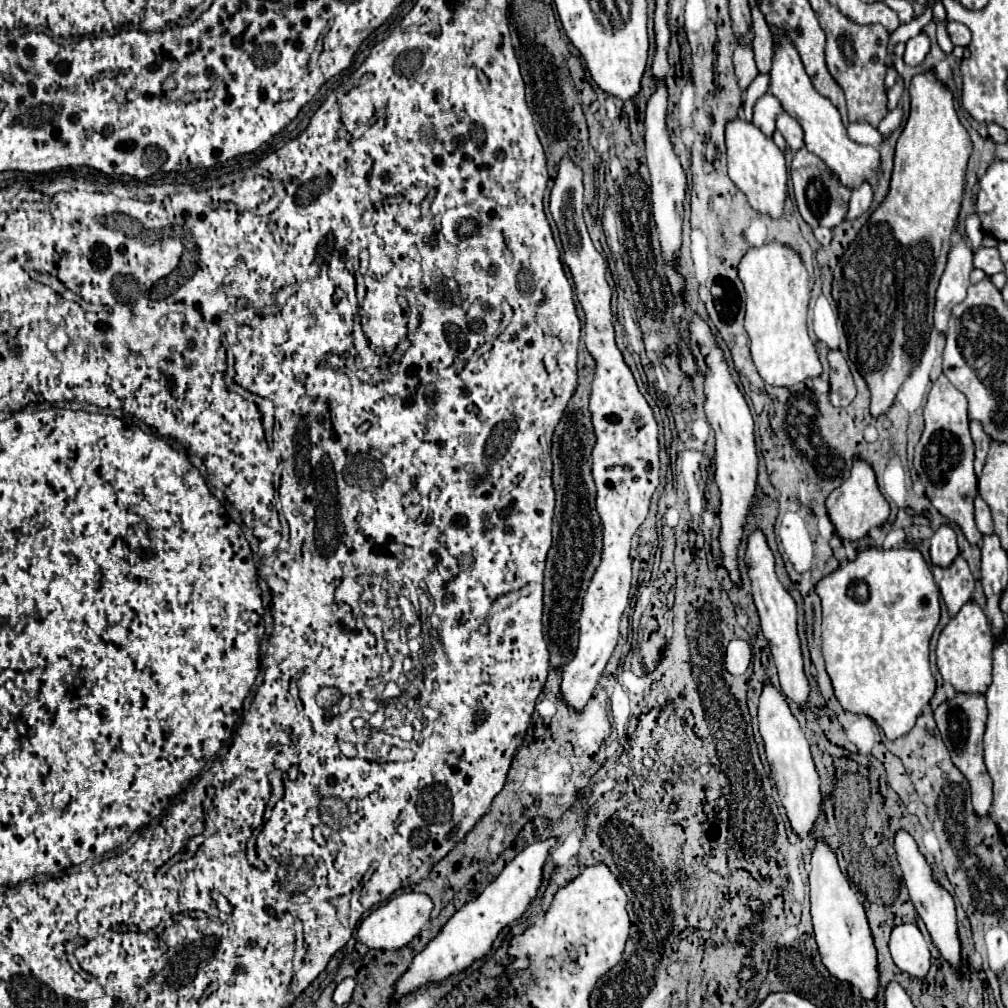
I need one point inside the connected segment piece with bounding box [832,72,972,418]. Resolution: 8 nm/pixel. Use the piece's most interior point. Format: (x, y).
(885, 284)

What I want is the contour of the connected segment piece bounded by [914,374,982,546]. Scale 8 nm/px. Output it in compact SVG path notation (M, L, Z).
M940 374L924 406L926 426L914 450L914 468L918 470L918 478L922 480L932 506L950 522L956 522L972 546L978 546L982 540L982 534L974 524L974 498L978 496L978 480L974 472L974 444L968 432L966 406L966 396L954 388L944 374Z

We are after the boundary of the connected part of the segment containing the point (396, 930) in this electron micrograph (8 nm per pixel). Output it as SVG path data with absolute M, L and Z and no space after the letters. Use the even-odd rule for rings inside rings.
M400 894L392 898L388 904L376 908L368 918L364 918L356 930L360 942L364 942L372 950L394 950L406 946L426 924L432 912L432 902L426 894Z

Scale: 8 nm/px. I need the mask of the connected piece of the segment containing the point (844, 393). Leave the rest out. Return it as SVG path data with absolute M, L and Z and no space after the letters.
M830 352L828 362L830 362L830 402L834 406L848 406L856 396L856 386L850 368L840 352Z

